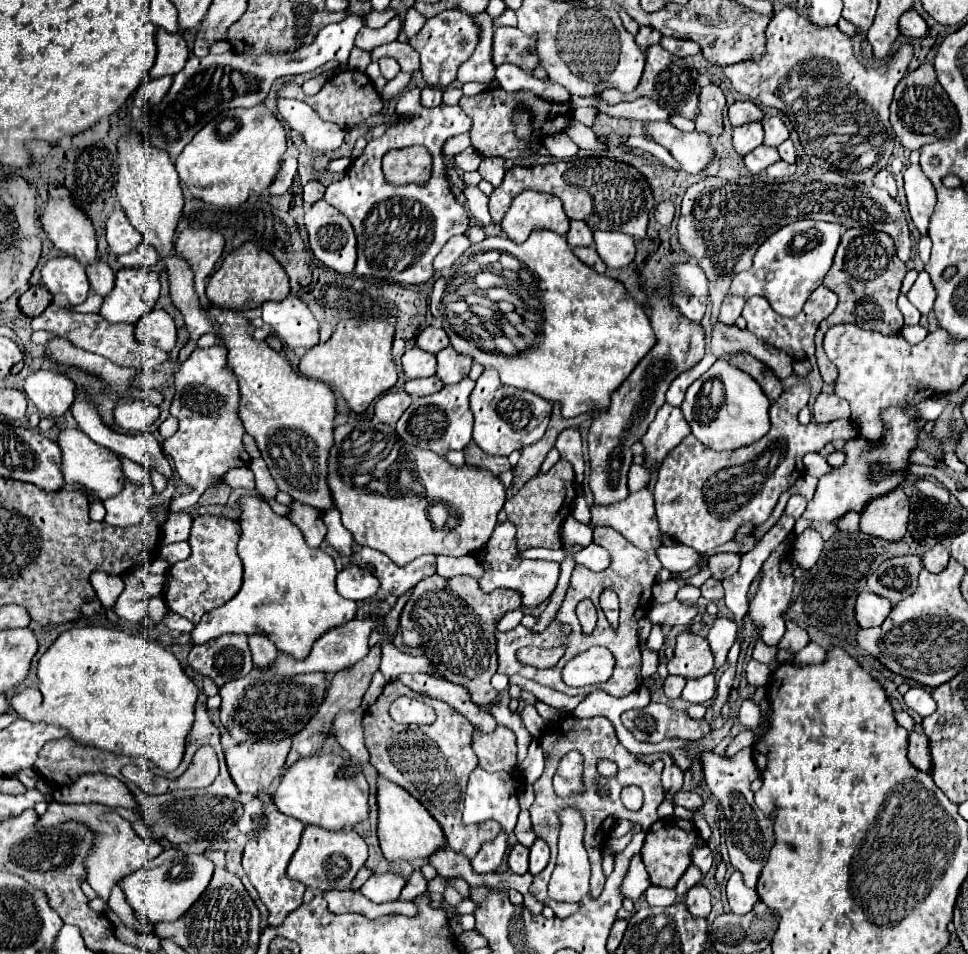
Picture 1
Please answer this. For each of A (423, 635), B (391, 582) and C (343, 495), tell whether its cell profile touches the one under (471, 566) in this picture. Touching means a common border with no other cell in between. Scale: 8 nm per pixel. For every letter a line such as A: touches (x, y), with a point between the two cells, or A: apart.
A: touches (463, 574)
B: touches (435, 564)
C: touches (455, 556)

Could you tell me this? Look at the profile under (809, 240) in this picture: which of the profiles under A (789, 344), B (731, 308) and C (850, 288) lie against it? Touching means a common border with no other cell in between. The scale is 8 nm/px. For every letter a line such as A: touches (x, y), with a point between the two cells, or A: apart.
A: touches (776, 311)
B: touches (738, 296)
C: touches (834, 256)

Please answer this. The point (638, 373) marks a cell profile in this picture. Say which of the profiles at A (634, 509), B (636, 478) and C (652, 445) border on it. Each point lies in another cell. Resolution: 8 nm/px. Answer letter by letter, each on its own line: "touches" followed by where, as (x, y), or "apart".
A: touches (612, 502)
B: touches (627, 478)
C: touches (652, 421)

